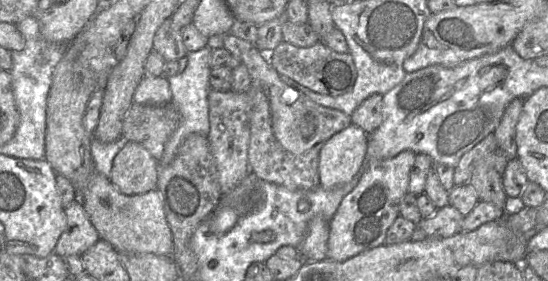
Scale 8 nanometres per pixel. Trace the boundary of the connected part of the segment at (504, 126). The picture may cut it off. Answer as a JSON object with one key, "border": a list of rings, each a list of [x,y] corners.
{"border":[[[525,98],[514,99],[506,108],[504,115],[493,132],[499,147],[508,160],[517,157],[516,126],[519,121]]]}

